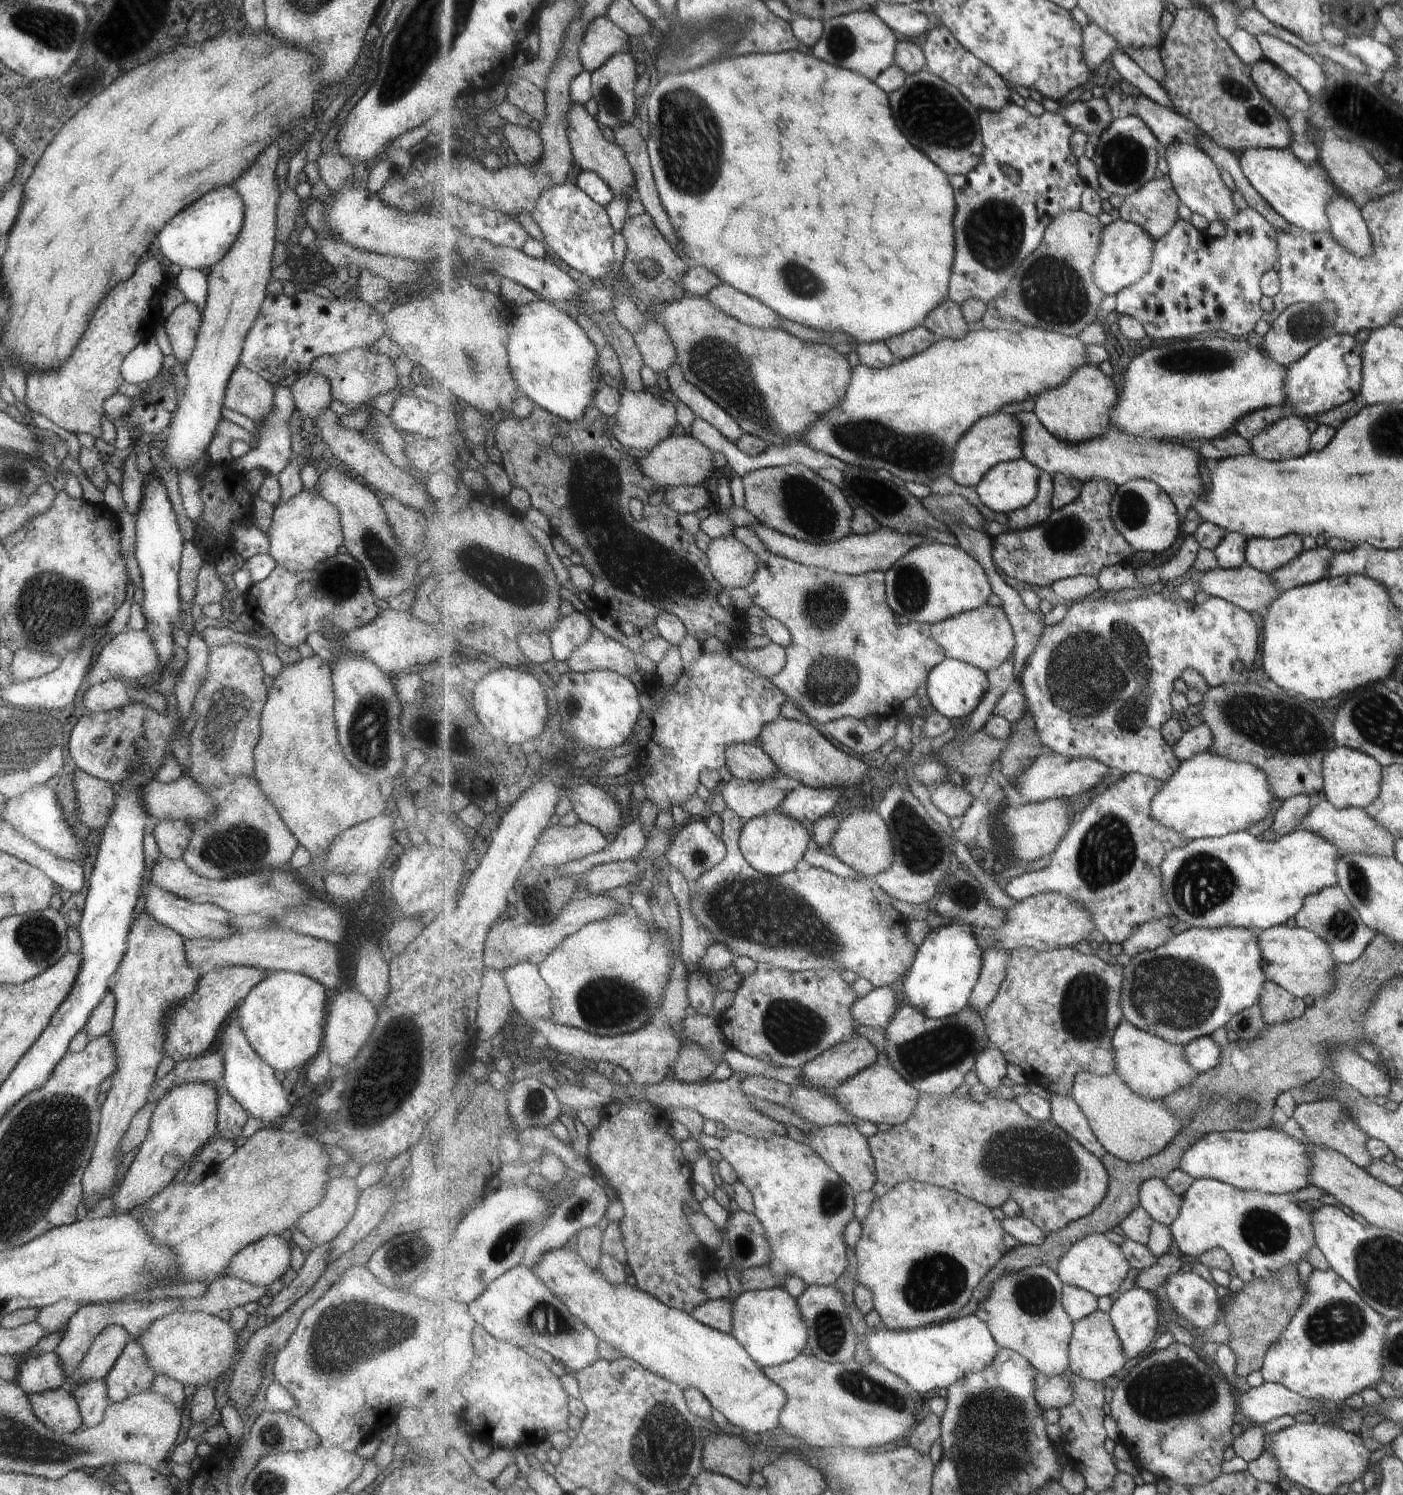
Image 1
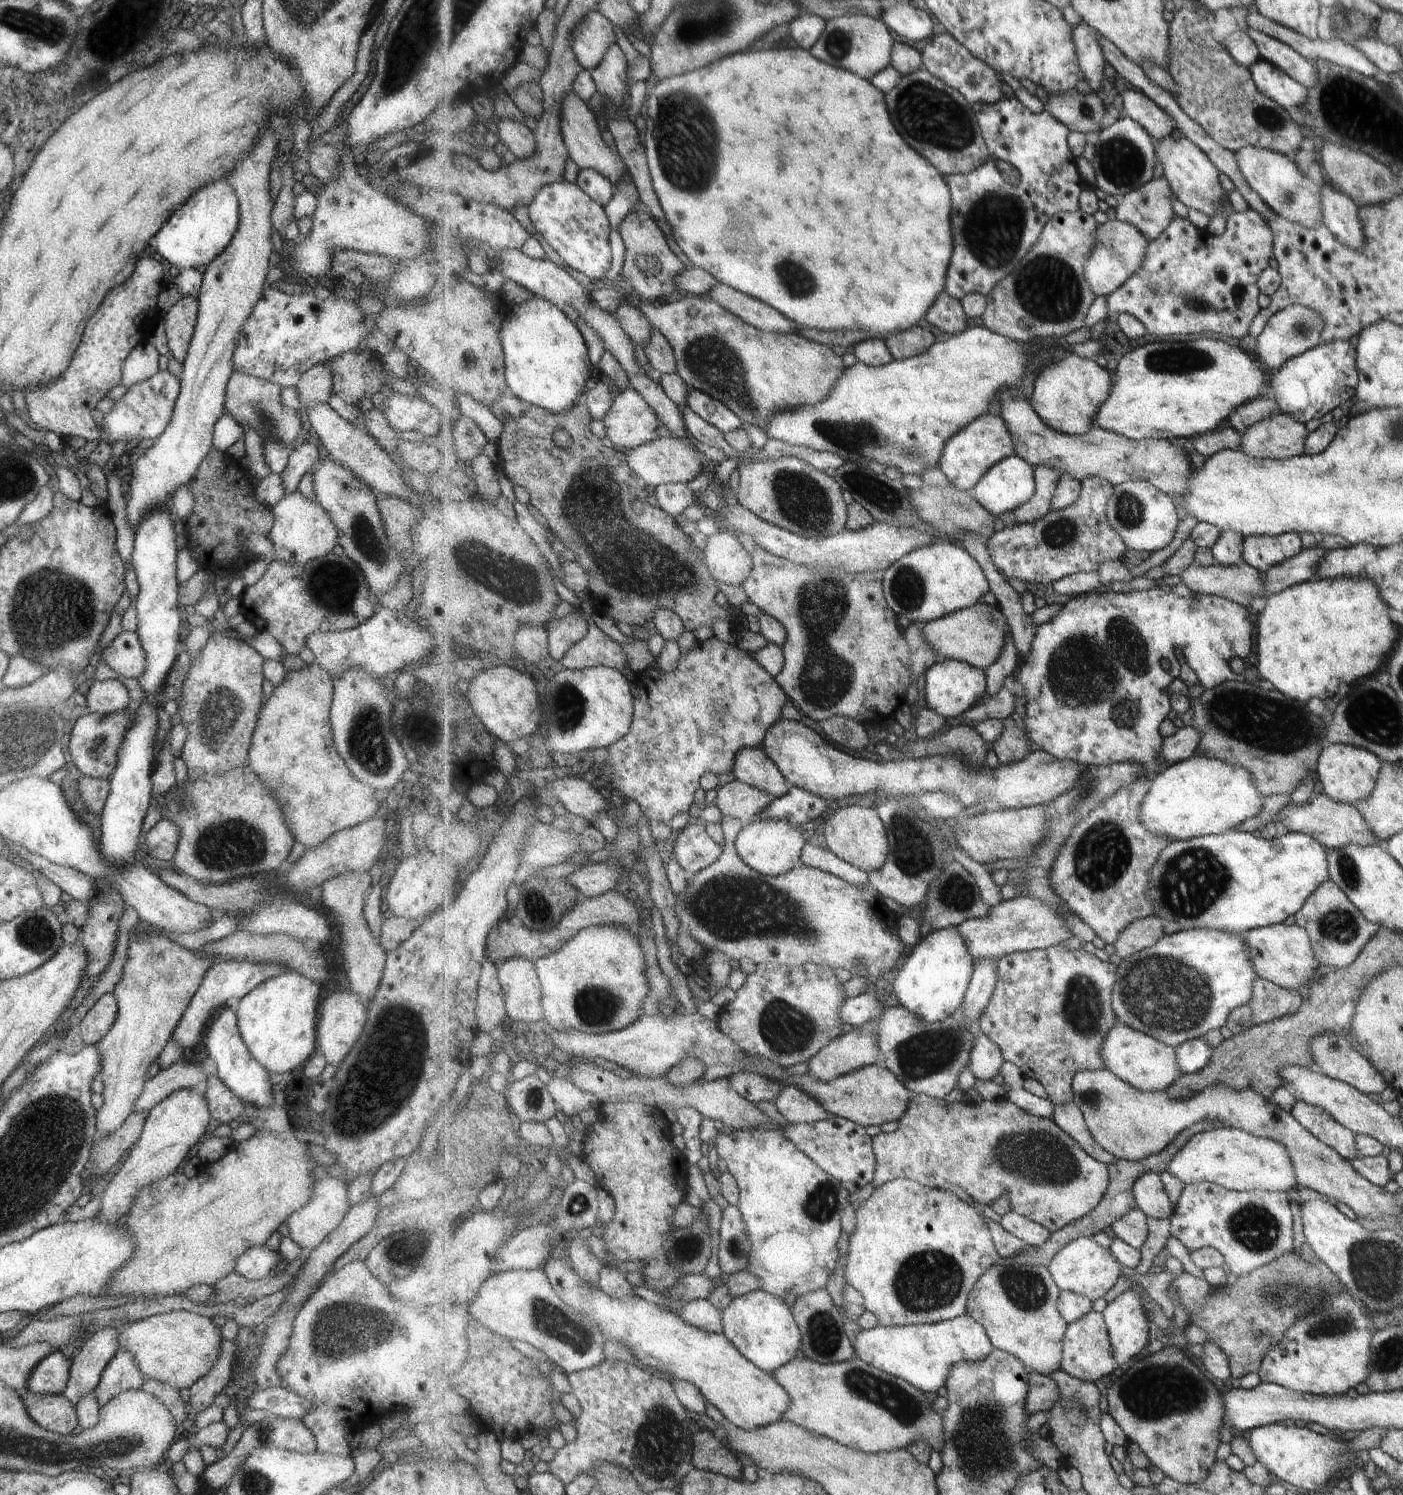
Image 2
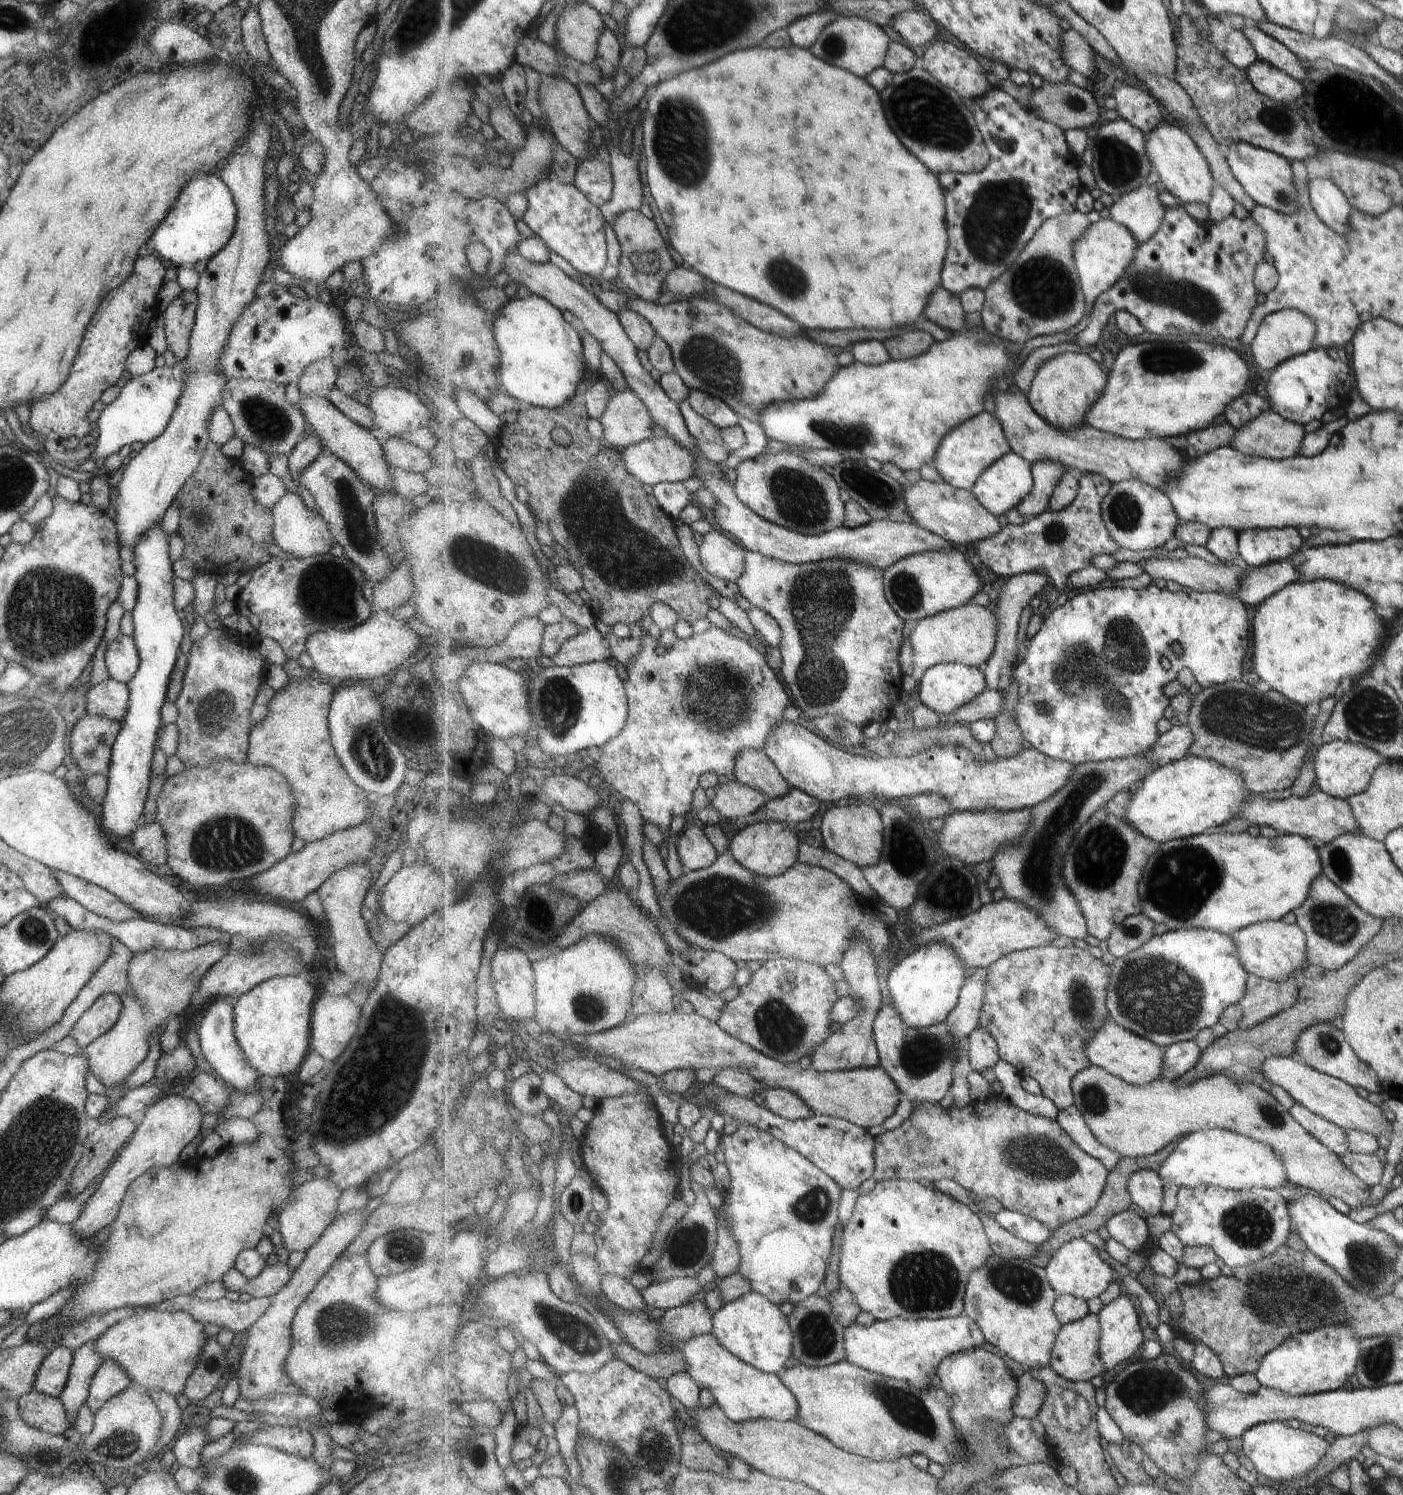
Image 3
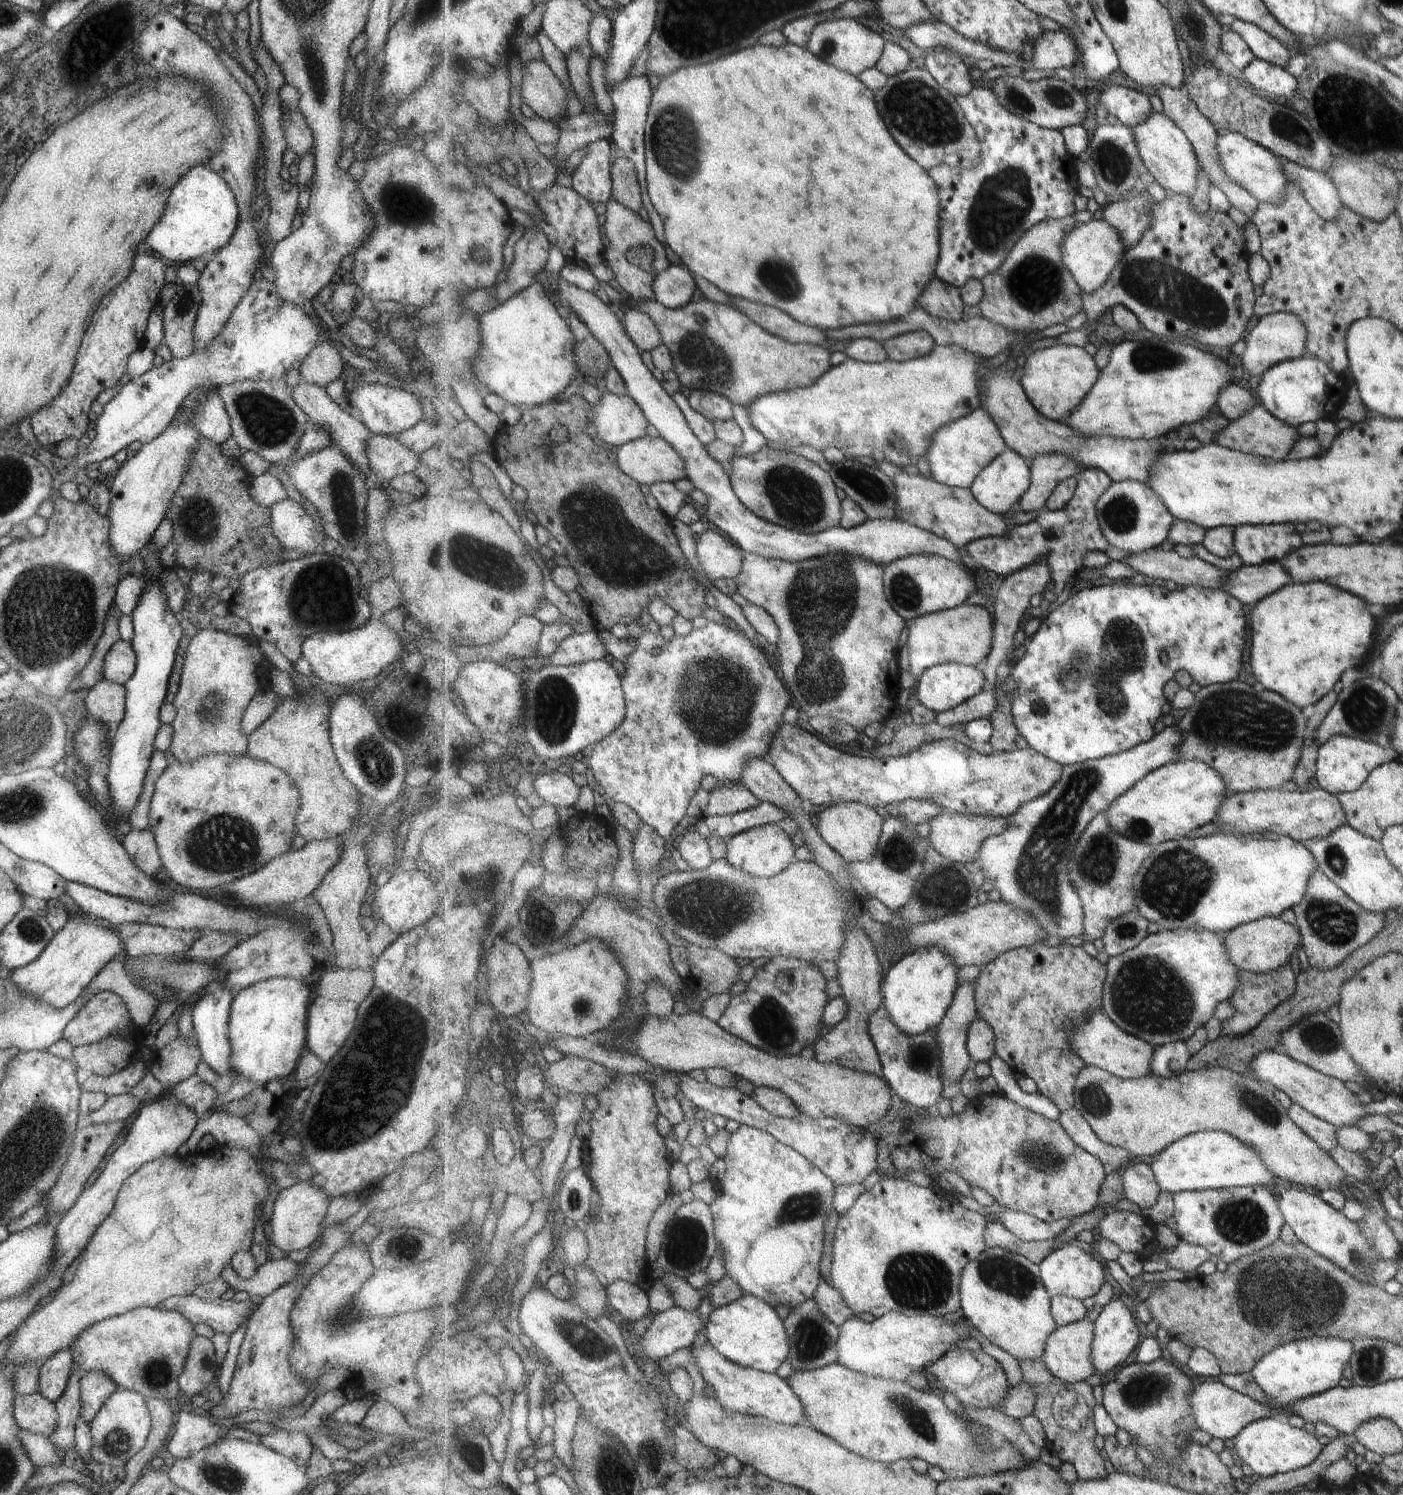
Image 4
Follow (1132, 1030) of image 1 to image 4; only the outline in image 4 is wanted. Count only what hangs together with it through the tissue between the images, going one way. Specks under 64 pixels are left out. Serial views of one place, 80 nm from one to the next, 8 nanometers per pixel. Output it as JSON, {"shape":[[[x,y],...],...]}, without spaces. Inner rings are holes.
{"shape":[[[1102,1010],[1080,1025],[1079,1029],[1072,1031],[1072,1039],[1079,1056],[1088,1065],[1098,1066],[1119,1078],[1137,1080],[1154,1073],[1154,1045],[1119,1028]]]}

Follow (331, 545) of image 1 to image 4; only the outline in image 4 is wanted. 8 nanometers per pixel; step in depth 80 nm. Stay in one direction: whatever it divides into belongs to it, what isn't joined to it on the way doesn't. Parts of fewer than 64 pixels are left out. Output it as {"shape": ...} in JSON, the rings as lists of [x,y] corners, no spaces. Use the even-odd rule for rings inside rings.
{"shape":[[[285,497],[269,510],[269,530],[281,548],[299,550],[304,555],[321,552],[321,523],[316,525],[301,505]]]}

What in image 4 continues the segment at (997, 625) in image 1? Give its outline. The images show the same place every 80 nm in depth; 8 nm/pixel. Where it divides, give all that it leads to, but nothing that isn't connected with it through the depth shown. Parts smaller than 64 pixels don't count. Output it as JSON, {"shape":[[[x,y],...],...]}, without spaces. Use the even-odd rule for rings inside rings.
{"shape":[[[962,604],[941,612],[923,615],[909,622],[908,650],[910,670],[914,678],[935,665],[957,663],[977,666],[990,655],[994,643],[994,617],[985,605]]]}

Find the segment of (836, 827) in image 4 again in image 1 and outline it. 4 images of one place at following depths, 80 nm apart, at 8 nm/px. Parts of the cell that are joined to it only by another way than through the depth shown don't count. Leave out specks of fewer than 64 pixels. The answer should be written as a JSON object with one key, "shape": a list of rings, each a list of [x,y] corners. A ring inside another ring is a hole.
{"shape":[[[860,810],[847,817],[834,838],[832,850],[845,863],[863,877],[875,878],[894,866],[895,845],[892,832],[877,810]]]}

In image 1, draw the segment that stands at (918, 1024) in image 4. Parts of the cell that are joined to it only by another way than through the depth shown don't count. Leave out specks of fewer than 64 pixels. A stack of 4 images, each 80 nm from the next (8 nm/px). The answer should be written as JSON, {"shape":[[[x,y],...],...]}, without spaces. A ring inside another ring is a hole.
{"shape":[[[949,923],[932,929],[918,947],[914,966],[903,978],[902,991],[906,1003],[921,1009],[927,1017],[933,1019],[945,1019],[961,1013],[970,1006],[975,987],[978,986],[984,967],[984,952],[974,930],[968,924]]]}

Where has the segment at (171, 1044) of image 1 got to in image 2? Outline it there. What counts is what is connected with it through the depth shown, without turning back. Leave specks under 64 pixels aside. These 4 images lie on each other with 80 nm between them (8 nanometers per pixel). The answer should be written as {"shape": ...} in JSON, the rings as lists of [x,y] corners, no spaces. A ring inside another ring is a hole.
{"shape":[[[229,959],[212,964],[203,975],[195,994],[183,1009],[170,1038],[181,1048],[193,1048],[202,1040],[202,1032],[211,1016],[225,1006],[225,1000],[230,997],[241,998],[260,982],[285,972],[288,968],[277,963],[260,963]]]}

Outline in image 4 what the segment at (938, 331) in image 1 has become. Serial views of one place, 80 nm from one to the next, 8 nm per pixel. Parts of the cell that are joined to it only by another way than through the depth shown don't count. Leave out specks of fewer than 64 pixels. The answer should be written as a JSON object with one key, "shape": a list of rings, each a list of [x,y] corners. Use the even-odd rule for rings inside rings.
{"shape":[[[935,276],[921,298],[918,306],[934,317],[953,322],[965,320],[965,304],[960,289],[946,283],[943,279]]]}

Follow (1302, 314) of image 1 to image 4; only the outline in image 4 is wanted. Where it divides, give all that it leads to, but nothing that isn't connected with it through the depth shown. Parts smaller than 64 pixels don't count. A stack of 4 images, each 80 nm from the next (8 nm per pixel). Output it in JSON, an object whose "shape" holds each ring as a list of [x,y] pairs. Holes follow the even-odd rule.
{"shape":[[[1278,312],[1261,317],[1245,337],[1246,348],[1240,355],[1244,372],[1262,375],[1274,364],[1305,356],[1305,337],[1305,327],[1294,314]]]}

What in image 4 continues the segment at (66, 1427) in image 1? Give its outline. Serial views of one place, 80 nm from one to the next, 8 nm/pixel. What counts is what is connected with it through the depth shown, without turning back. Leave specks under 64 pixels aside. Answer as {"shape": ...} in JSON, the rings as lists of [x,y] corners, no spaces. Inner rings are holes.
{"shape":[[[38,1390],[15,1395],[12,1415],[19,1429],[33,1434],[49,1436],[56,1429],[58,1414],[54,1403],[45,1399]]]}

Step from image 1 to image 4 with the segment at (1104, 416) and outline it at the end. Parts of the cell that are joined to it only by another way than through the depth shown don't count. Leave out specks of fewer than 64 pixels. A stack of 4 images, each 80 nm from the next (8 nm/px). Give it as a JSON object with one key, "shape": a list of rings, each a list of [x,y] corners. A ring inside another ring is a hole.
{"shape":[[[1075,345],[1028,350],[1017,364],[1023,366],[1022,385],[1031,404],[1048,419],[1060,423],[1081,406],[1102,373],[1095,358]]]}

